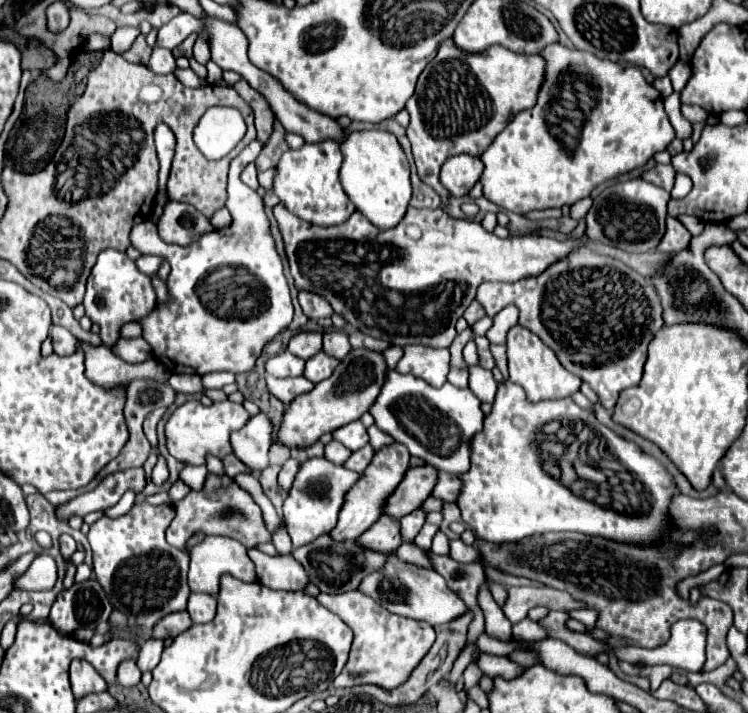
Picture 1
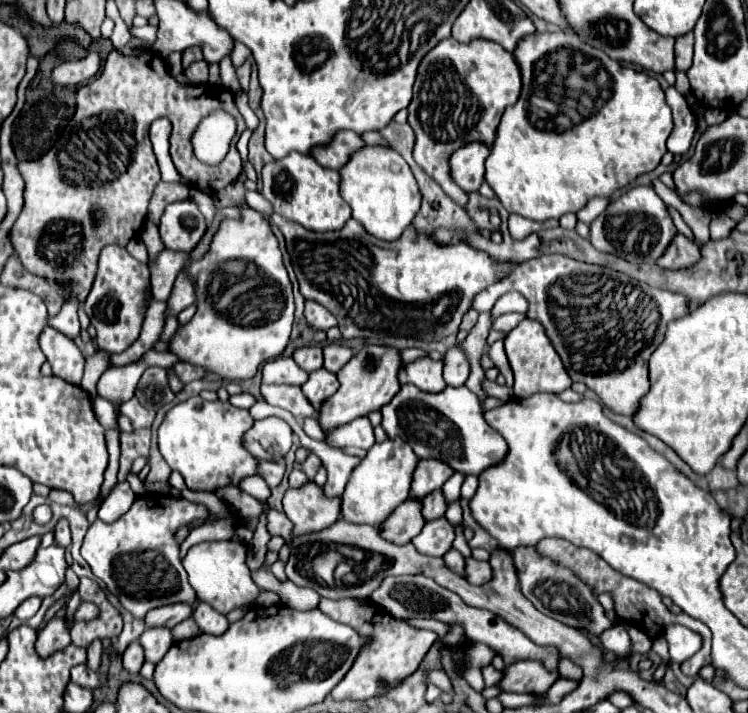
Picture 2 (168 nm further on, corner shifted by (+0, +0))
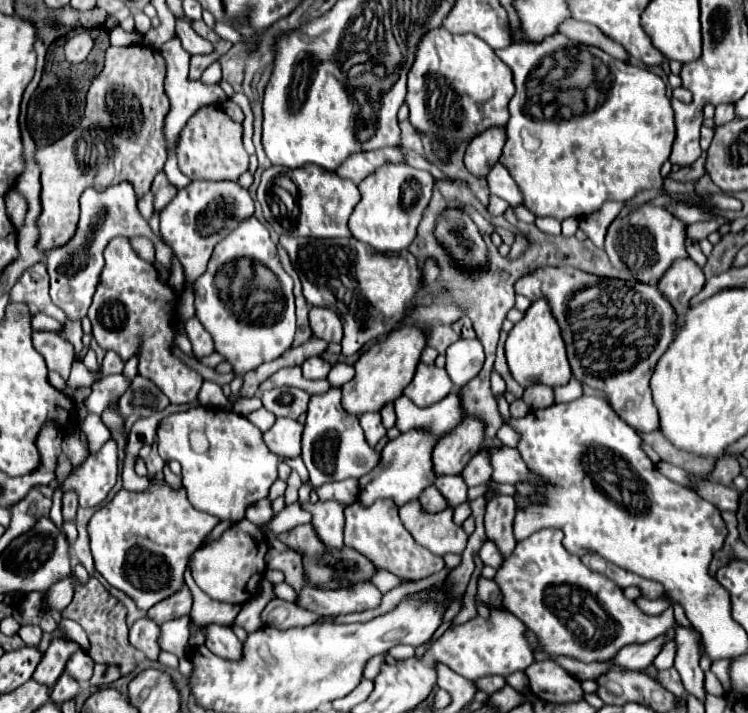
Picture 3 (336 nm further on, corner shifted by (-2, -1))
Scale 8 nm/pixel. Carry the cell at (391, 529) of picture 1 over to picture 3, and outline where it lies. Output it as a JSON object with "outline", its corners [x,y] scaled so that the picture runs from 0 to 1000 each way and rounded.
{"outline":[[[575,680],[570,689],[564,689],[564,694],[561,694],[561,705],[564,705],[564,711],[567,711],[570,717],[578,717],[578,719],[591,717],[591,714],[599,711],[596,700],[588,694],[588,689],[586,689],[580,680]]]}

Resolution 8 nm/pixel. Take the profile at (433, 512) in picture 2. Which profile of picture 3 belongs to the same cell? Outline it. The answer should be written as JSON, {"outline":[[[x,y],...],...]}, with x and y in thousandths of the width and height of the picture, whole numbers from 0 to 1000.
{"outline":[[[588,666],[588,669],[583,669],[580,680],[599,700],[602,711],[610,711],[626,700],[626,683],[623,683],[618,666]]]}

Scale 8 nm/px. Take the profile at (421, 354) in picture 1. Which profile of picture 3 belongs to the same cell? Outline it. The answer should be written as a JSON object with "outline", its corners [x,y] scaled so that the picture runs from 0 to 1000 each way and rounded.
{"outline":[[[559,509],[556,526],[548,534],[548,540],[540,546],[540,554],[551,560],[559,571],[572,571],[594,560],[604,546],[607,537],[602,534],[594,518],[586,518],[583,512]]]}

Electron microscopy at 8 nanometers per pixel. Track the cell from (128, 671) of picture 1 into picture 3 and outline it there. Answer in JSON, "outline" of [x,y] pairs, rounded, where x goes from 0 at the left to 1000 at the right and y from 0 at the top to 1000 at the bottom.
{"outline":[[[198,865],[184,868],[176,879],[174,879],[174,902],[187,910],[198,924],[211,924],[214,919],[214,879],[201,871]]]}

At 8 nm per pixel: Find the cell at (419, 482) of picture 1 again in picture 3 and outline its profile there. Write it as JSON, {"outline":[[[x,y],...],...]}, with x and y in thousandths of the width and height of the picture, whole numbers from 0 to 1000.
{"outline":[[[620,579],[620,593],[612,593],[610,602],[599,604],[586,616],[580,627],[580,661],[583,666],[612,666],[623,649],[642,633],[647,624],[650,607],[642,588]]]}

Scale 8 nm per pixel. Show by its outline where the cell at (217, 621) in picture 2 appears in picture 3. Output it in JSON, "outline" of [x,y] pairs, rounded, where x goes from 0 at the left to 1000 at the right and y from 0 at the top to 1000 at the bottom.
{"outline":[[[299,877],[275,879],[275,907],[299,924],[324,924],[324,899],[318,899],[313,885]]]}

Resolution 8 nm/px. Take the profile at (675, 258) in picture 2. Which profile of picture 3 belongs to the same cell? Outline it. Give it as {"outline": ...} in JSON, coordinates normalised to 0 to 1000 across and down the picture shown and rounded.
{"outline":[[[906,363],[896,380],[882,391],[880,405],[888,414],[890,422],[901,431],[906,447],[904,447],[904,467],[912,461],[914,442],[922,436],[922,419],[933,414],[941,403],[941,383],[939,377],[922,363]]]}

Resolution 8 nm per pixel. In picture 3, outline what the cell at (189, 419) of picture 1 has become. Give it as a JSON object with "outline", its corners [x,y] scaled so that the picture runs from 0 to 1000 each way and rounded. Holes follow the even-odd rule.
{"outline":[[[257,571],[246,579],[219,585],[209,604],[211,635],[219,647],[235,644],[243,652],[243,680],[251,689],[251,700],[265,717],[275,717],[294,728],[321,731],[334,708],[353,700],[372,672],[372,638],[364,638],[353,624],[350,604],[340,599],[329,585],[316,579],[299,579],[291,585],[289,574]],[[254,604],[273,604],[281,627],[275,635],[259,635],[251,619]]]}

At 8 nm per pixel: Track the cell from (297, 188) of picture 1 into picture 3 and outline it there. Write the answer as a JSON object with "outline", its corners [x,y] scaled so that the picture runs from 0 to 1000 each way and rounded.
{"outline":[[[412,231],[404,237],[382,237],[382,234],[361,234],[350,243],[350,254],[345,262],[345,279],[353,279],[353,271],[358,271],[361,259],[372,245],[385,245],[396,262],[398,262],[398,293],[401,302],[396,307],[393,327],[398,332],[420,332],[420,335],[444,335],[444,332],[468,332],[465,321],[465,304],[473,296],[473,290],[481,282],[481,268],[473,257],[465,251],[452,248],[449,243],[430,240],[428,234]]]}

